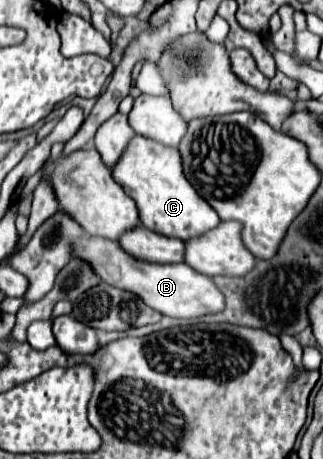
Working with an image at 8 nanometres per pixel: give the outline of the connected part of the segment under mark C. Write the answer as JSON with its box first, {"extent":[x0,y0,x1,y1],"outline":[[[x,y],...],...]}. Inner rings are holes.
{"extent":[112,135,220,241],"outline":[[[136,135],[122,159],[112,169],[112,175],[136,201],[142,225],[154,233],[188,241],[220,225],[218,213],[196,193],[196,189],[184,177],[180,151],[174,147],[166,147],[162,143],[154,143],[152,139]]]}

